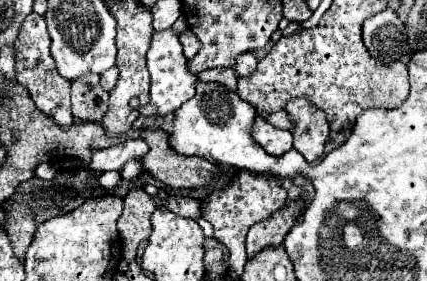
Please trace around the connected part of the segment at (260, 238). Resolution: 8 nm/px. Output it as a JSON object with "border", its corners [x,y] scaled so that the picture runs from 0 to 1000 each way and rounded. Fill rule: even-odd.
{"border":[[[696,708],[681,737],[658,737],[653,751],[644,751],[635,772],[625,772],[621,786],[611,794],[597,794],[583,829],[578,829],[578,907],[588,922],[588,907],[616,893],[621,879],[653,879],[667,851],[667,836],[681,822],[681,808],[696,794],[696,772],[705,765],[705,744],[710,744],[710,708]]]}

